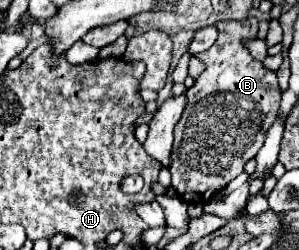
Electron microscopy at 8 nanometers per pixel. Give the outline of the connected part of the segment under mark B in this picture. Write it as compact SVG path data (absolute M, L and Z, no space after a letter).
M257 18L225 20L215 24L219 36L215 44L195 58L201 60L205 70L193 88L199 88L197 102L189 100L181 120L175 126L175 142L171 152L173 188L185 202L203 204L223 190L233 178L243 172L247 160L255 158L265 142L265 134L275 122L281 90L277 74L257 62L245 42L257 38Z

